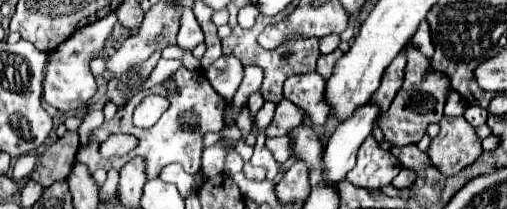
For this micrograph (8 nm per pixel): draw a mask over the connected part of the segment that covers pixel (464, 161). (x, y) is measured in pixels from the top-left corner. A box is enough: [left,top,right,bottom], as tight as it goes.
[426,115,482,177]

